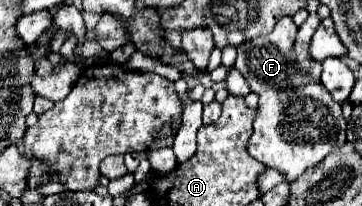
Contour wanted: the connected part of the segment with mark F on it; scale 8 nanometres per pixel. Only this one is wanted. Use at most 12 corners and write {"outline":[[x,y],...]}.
{"outline":[[292,17],[242,43],[260,97],[248,153],[288,183],[346,137],[296,63]]}

